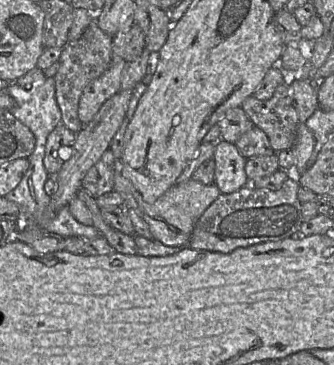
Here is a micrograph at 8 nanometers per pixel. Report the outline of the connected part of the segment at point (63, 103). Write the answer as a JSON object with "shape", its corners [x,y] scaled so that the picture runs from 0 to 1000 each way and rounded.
{"shape":[[[278,55],[231,110],[201,115],[186,129],[174,162],[174,192],[159,208],[165,219],[165,263],[183,301],[183,334],[222,364],[251,348],[234,318],[234,290],[251,241],[296,211],[335,170],[335,99],[311,88]]]}

